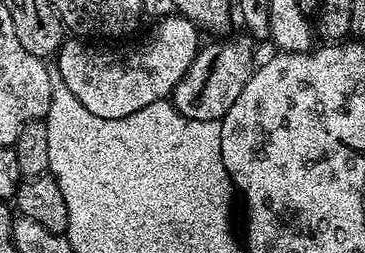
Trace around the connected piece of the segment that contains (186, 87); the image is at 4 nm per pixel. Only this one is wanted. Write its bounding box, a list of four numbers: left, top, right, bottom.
[172,34,256,121]

